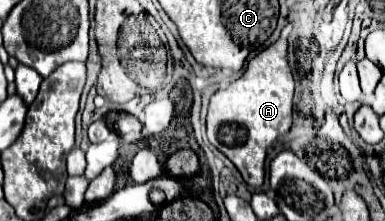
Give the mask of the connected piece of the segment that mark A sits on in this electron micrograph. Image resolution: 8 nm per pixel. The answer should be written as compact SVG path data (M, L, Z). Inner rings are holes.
M281 34L277 42L249 60L249 66L239 80L211 96L207 112L207 138L235 164L243 180L253 188L263 184L267 146L291 128L293 88L295 82L287 62L287 36Z

